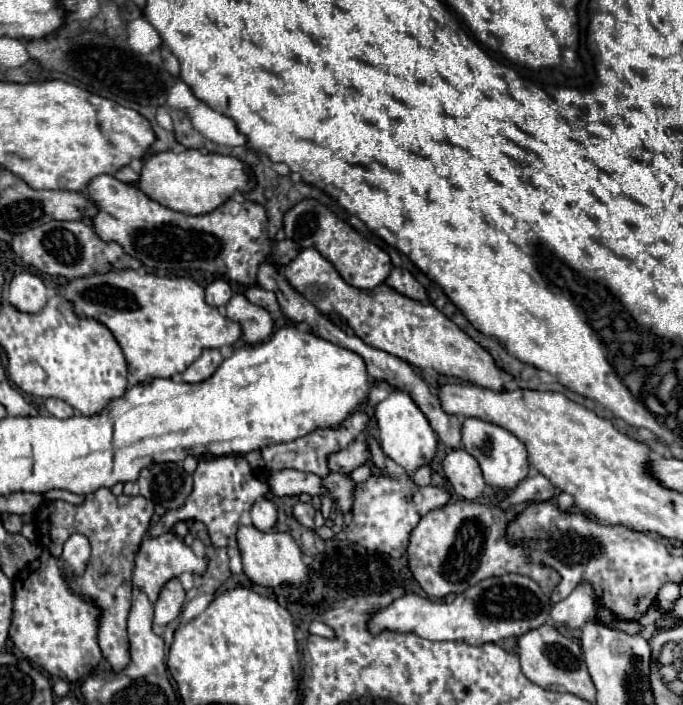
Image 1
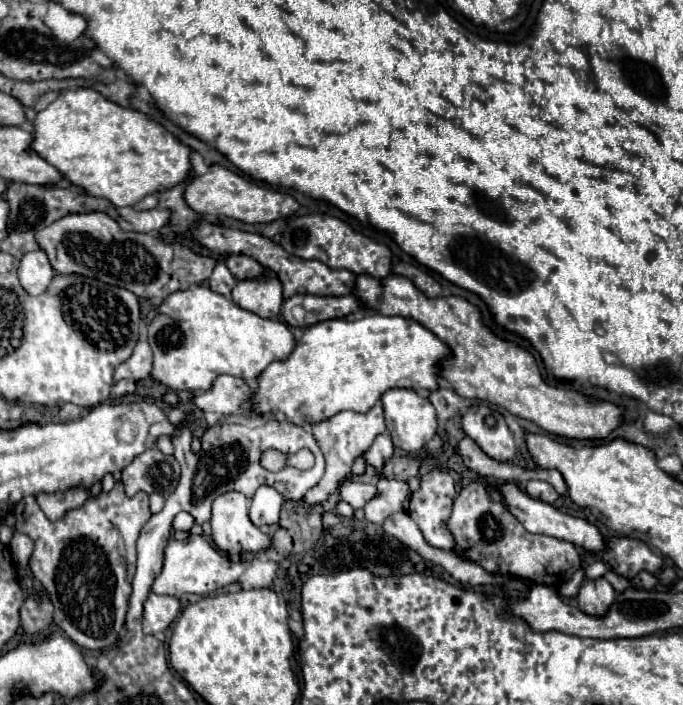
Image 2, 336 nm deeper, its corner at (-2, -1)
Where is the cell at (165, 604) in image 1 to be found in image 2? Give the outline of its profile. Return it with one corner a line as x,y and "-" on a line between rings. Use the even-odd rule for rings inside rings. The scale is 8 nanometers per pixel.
149,594
145,600
145,614
143,614
143,632
145,634
157,634
171,626
175,616
181,610
181,602
175,596
159,596

